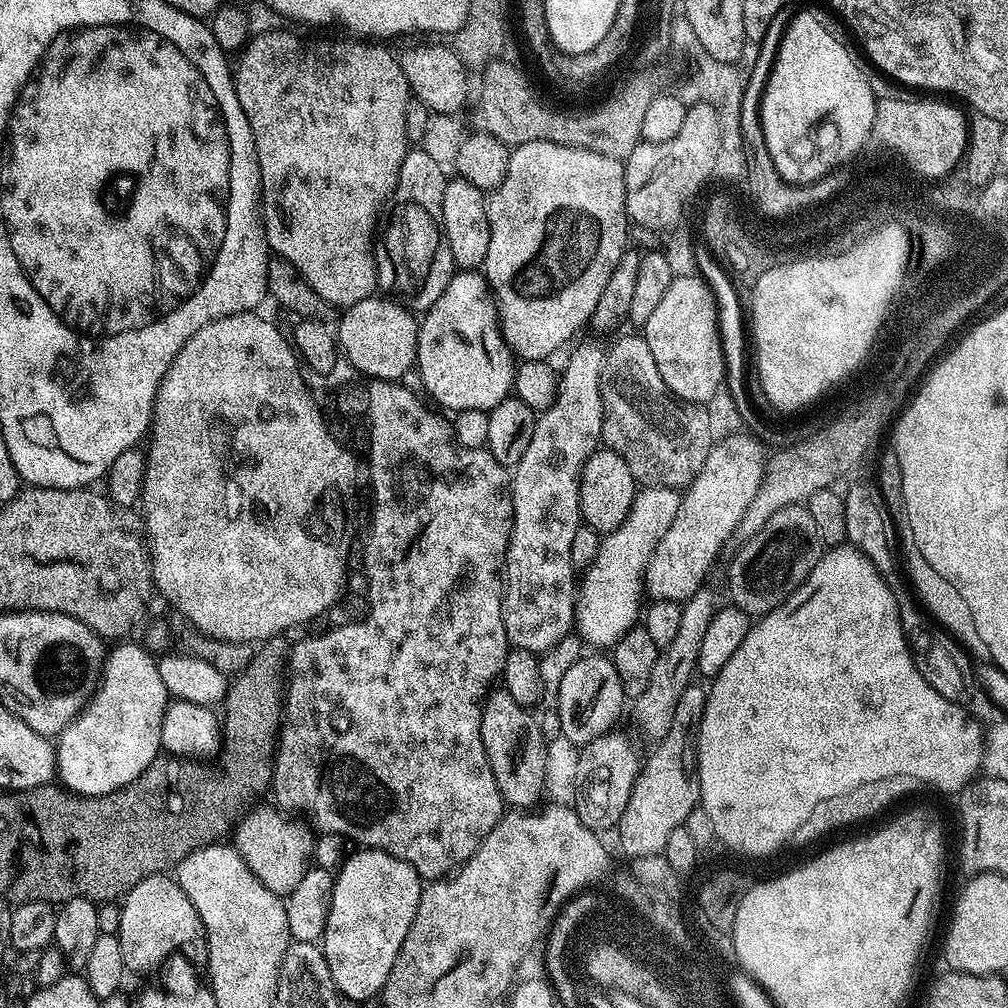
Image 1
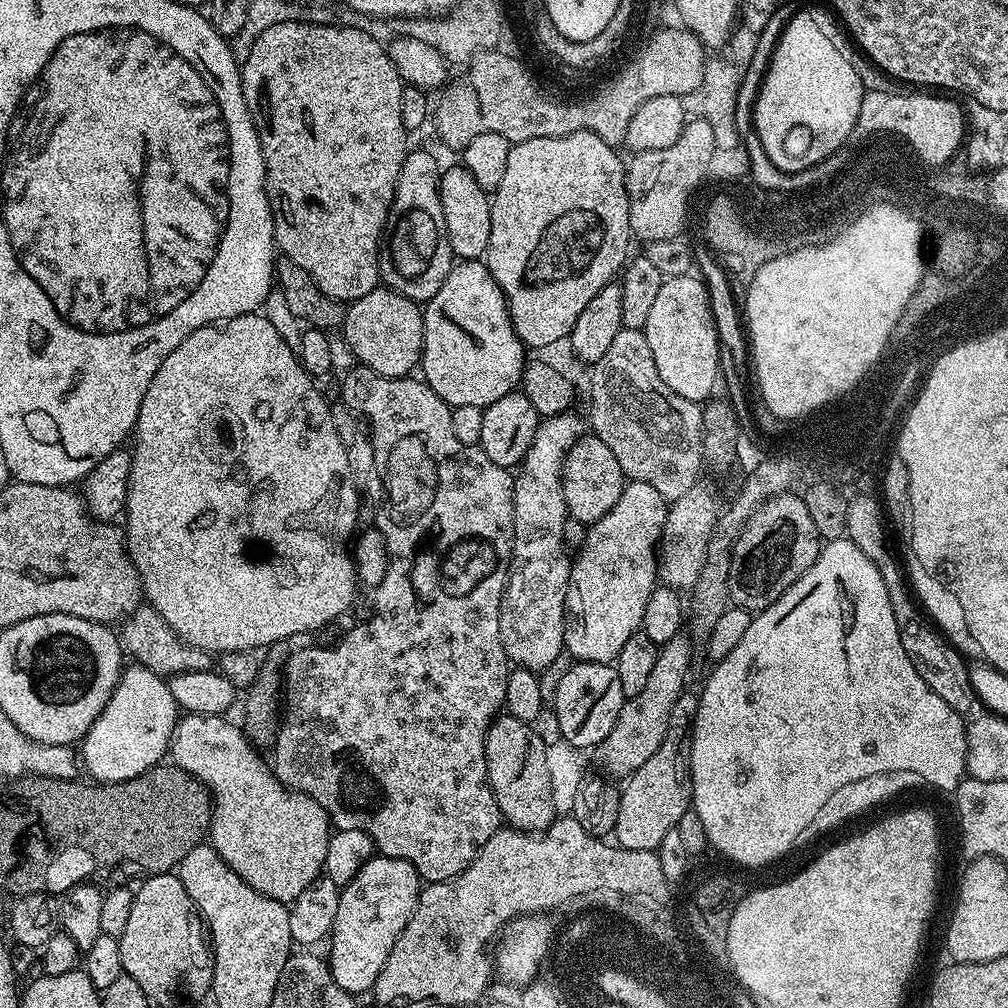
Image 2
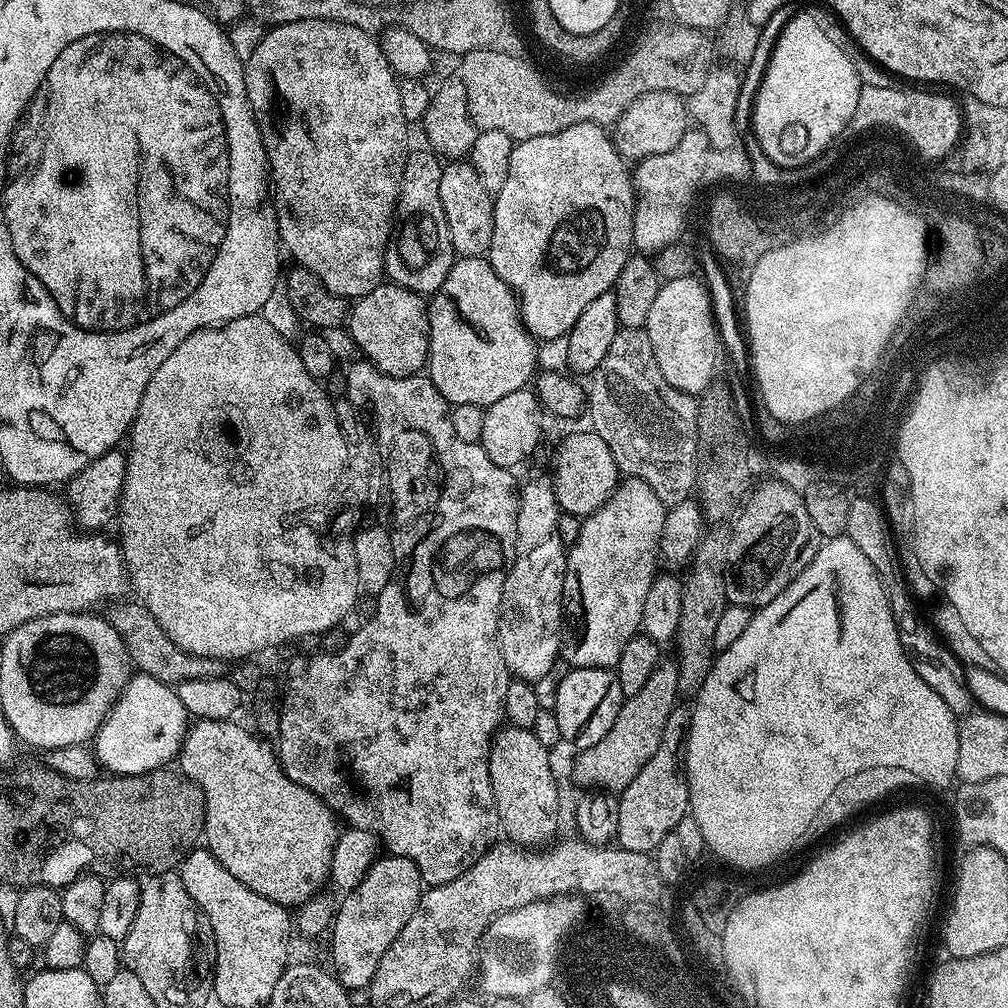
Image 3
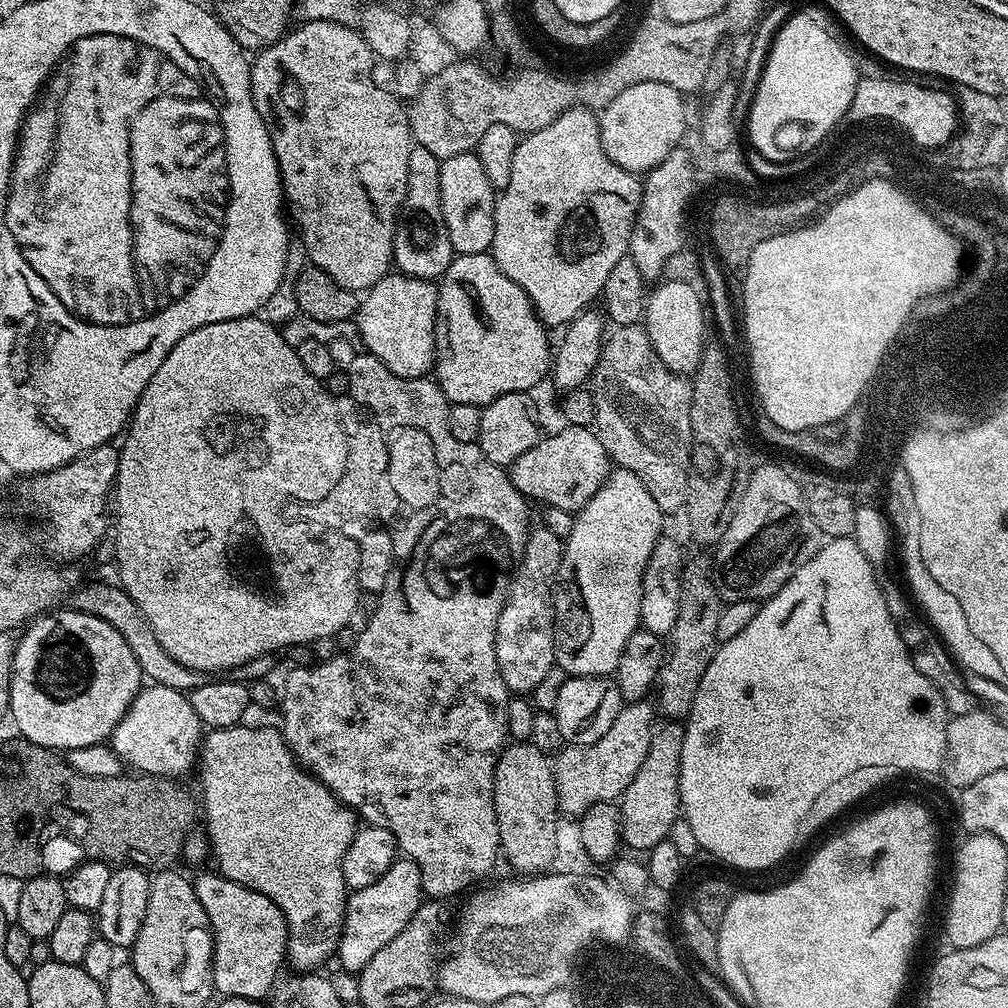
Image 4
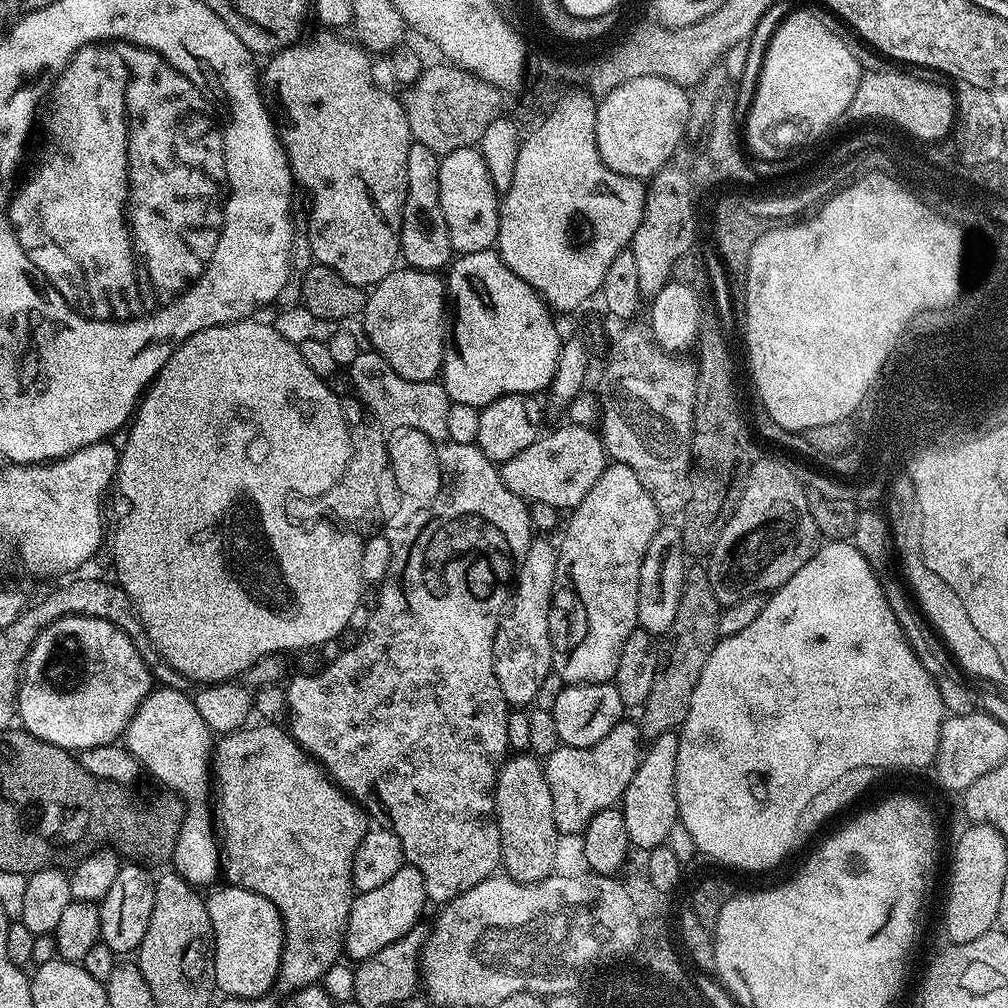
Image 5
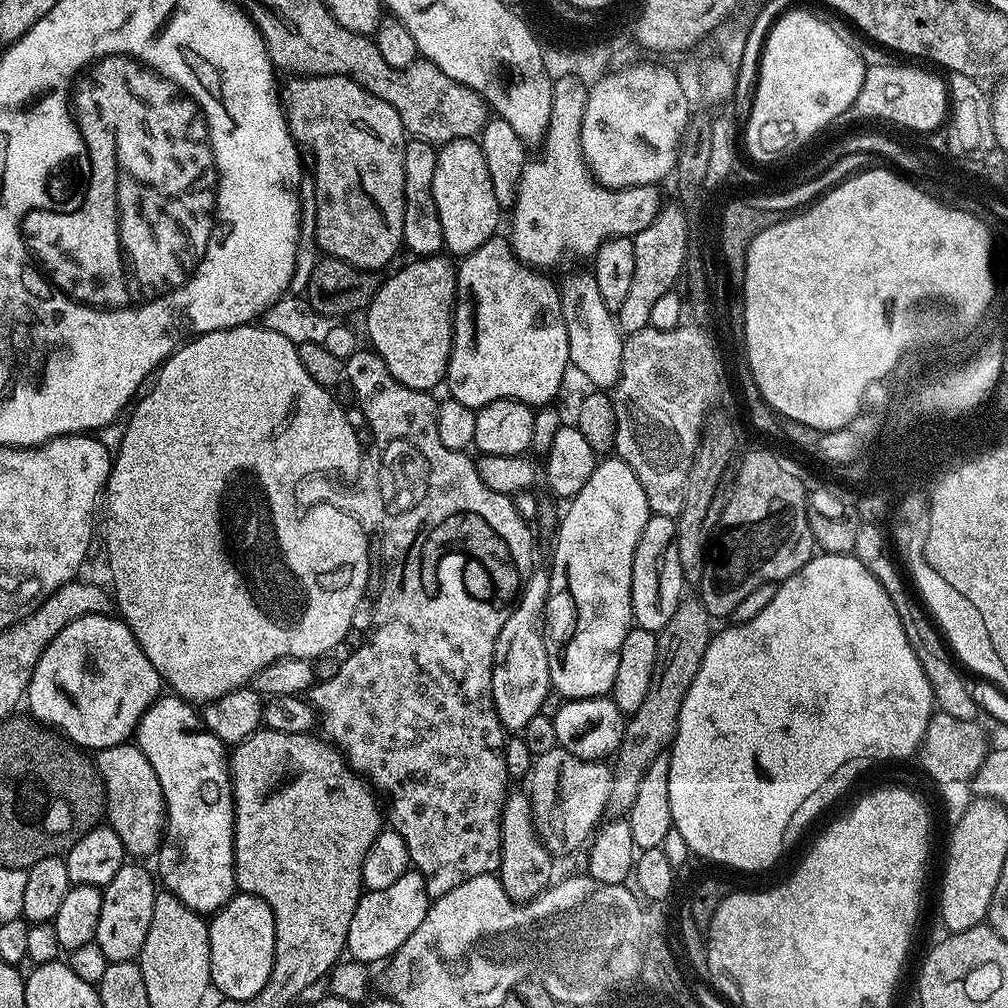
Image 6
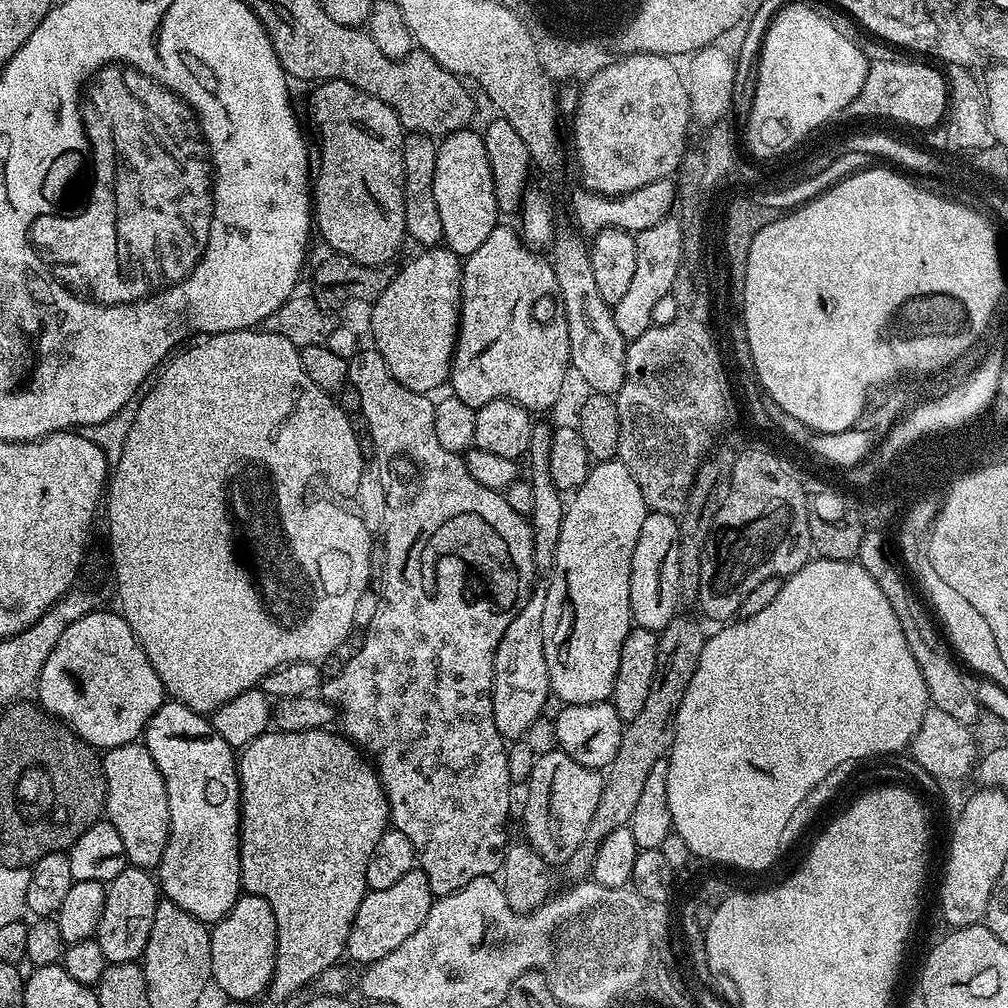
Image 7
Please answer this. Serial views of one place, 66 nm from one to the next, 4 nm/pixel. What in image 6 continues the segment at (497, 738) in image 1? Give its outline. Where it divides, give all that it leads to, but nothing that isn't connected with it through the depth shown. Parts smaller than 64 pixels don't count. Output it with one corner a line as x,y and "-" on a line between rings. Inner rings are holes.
509,791
500,815
500,871
498,879
512,900
523,902
542,894
553,883
553,853
541,835
538,817
533,811
532,798
527,791

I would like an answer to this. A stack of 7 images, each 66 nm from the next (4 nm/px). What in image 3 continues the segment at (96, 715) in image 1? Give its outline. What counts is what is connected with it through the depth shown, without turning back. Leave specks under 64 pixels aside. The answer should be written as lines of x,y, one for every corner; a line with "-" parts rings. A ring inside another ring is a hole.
143,674
133,675
94,737
97,761
109,773
122,776
137,776
171,765
180,755
189,727
188,711
182,706
173,685

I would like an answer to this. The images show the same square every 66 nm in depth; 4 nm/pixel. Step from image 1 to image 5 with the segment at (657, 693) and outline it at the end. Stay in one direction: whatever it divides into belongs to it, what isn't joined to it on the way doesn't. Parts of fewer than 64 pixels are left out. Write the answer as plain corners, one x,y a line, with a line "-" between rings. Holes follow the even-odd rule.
621,722
615,724
610,730
610,734
606,734
606,738
599,740
594,746
589,748
559,746
546,757
543,761
544,777
550,788
550,798
554,804
554,822
561,833
583,833
584,827
596,814
613,807
623,797
626,786
630,786
630,778
634,778
636,768
640,765
642,748
639,748
636,743
641,743
641,740
639,723

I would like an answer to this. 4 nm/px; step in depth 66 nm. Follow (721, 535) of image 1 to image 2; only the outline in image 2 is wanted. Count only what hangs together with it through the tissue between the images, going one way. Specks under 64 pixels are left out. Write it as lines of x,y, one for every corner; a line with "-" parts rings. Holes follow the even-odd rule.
697,488
688,496
682,494
682,498
671,501
658,545
658,576
667,587
689,590
695,586
706,556
705,547
716,526
717,518
712,512
712,497
704,488

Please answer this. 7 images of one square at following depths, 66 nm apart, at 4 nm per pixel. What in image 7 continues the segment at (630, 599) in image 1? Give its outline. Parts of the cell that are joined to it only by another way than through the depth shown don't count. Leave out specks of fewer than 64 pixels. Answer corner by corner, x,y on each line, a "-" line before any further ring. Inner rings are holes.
618,458
615,460
601,460
593,463
588,470
588,476
580,483
580,487
571,493
572,501
567,501
562,522
562,534
558,538
556,547
556,561
552,564
550,579
546,584
546,610
542,610
542,638
546,650
546,670
548,671
548,687
550,692
562,698
565,705
570,704
598,704
607,701
612,694
612,687
618,674
618,658
622,654
622,642
626,642
628,633
634,627
632,607
630,606
630,566
634,546
638,542
638,534
642,534
642,522
648,517
650,509
644,504
642,490
638,482
630,474
630,470

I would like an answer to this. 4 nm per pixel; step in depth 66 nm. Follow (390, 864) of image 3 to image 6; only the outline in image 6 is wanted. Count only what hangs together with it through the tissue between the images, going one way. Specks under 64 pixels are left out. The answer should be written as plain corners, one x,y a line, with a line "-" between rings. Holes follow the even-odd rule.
415,870
402,874
386,890
365,891
354,910
354,918
350,918
347,955
352,955
353,961
369,966
375,965
375,960
387,961
400,949
402,942
422,926
429,903
424,876

